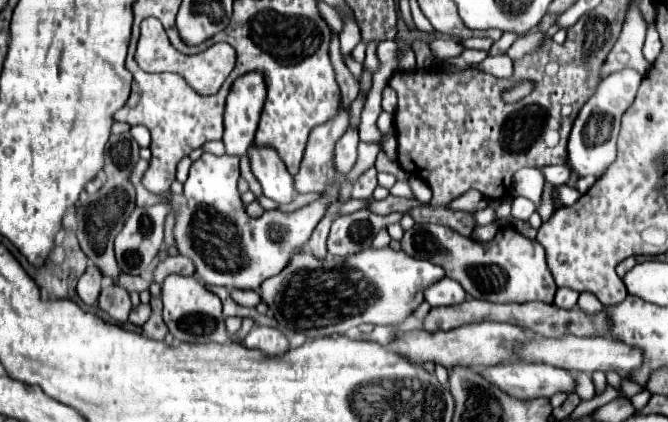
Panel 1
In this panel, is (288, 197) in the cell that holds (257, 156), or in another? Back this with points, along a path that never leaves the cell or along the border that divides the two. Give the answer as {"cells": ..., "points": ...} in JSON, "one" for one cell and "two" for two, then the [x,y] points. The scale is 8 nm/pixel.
{"cells":"one","points":[[265,180],[280,194]]}

